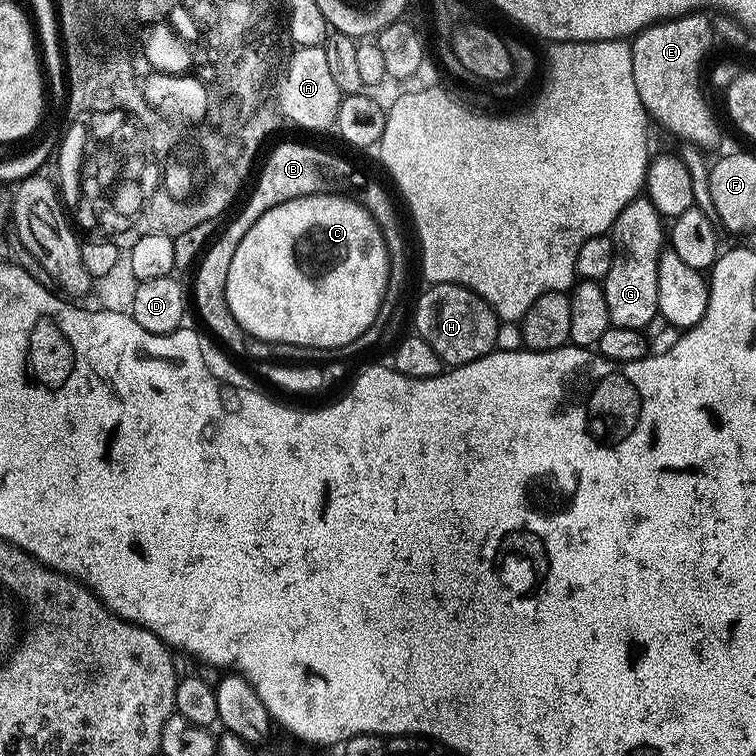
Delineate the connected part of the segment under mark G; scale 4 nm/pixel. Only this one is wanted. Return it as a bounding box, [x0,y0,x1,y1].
[602,194,666,330]

